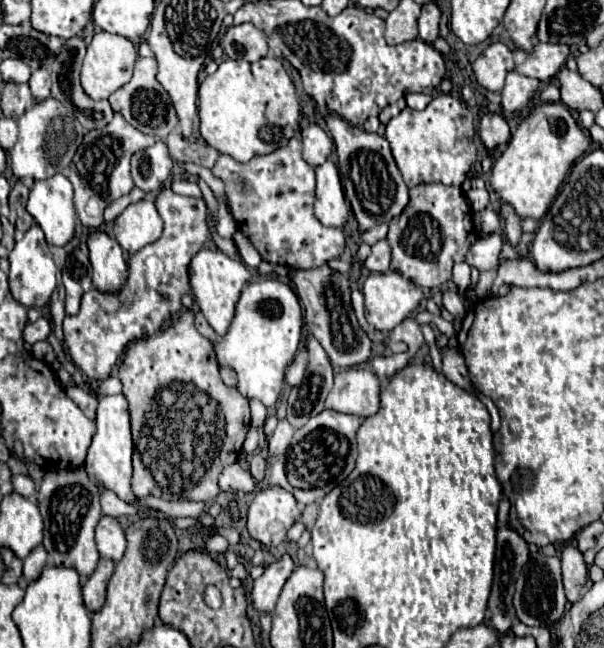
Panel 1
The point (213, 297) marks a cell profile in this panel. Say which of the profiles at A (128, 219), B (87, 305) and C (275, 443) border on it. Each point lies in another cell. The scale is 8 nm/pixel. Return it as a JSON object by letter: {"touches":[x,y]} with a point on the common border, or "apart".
{"A":"apart","B":{"touches":[190,262]},"C":"apart"}

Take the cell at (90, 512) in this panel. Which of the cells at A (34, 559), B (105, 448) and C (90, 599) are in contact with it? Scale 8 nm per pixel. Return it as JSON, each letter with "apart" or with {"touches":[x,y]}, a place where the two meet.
{"A":{"touches":[45,552]},"B":{"touches":[91,476]},"C":{"touches":[94,570]}}

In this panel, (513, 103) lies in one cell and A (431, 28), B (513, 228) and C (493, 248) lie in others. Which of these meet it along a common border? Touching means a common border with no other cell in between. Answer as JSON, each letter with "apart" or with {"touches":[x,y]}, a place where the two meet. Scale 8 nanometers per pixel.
{"A":"apart","B":"apart","C":"apart"}

